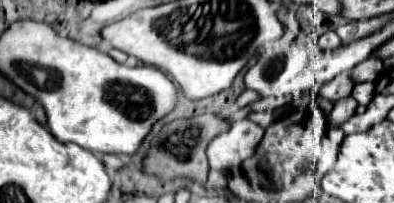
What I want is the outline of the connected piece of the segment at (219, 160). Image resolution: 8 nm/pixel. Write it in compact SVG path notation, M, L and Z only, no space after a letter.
M250 119L232 123L228 131L220 133L208 145L210 167L216 171L226 171L230 167L240 165L244 159L252 157L262 135L264 135L264 129L252 123Z

